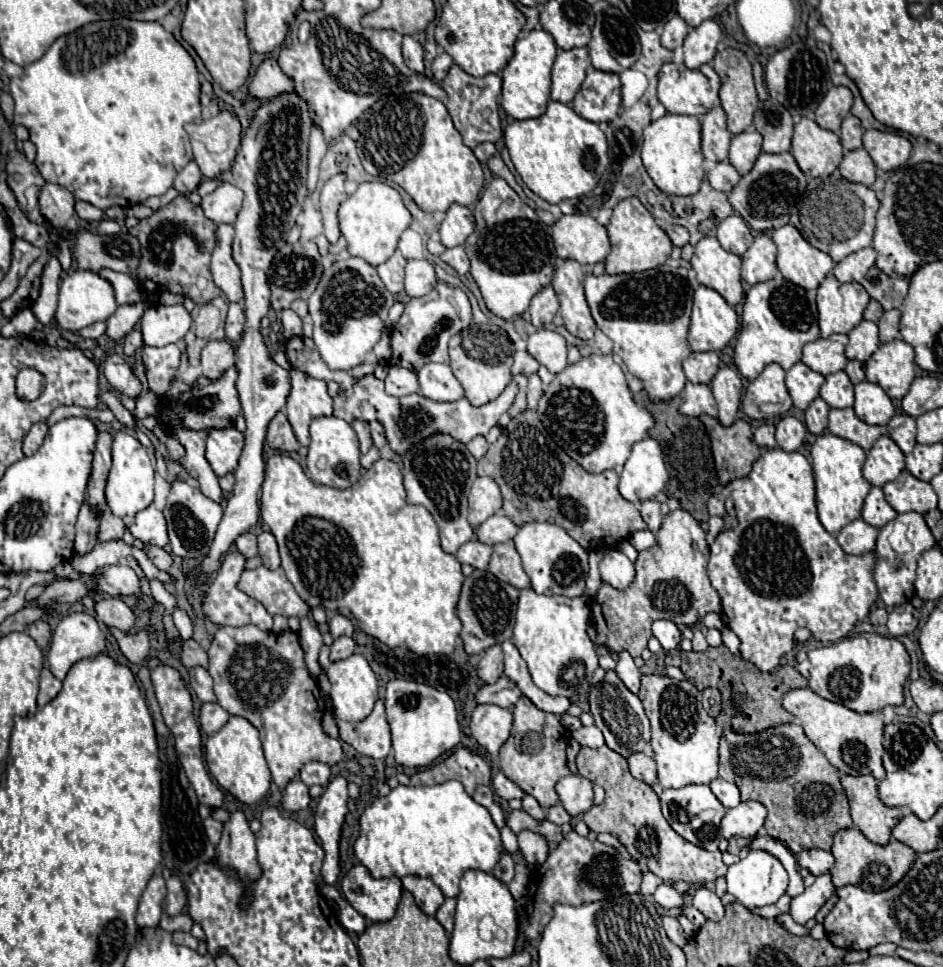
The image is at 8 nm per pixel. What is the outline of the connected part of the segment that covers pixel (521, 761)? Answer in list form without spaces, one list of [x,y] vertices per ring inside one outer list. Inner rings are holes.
[[[522,696],[512,708],[514,726],[510,738],[500,748],[500,770],[516,782],[526,794],[534,796],[538,804],[548,810],[558,802],[558,794],[554,790],[556,782],[562,776],[572,774],[566,764],[566,746],[568,746],[568,730],[562,726],[560,716],[538,710],[526,696]]]

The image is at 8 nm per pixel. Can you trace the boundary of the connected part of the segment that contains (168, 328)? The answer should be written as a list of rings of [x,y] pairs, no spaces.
[[[150,306],[142,320],[140,320],[140,332],[144,338],[144,344],[148,346],[168,346],[174,342],[180,342],[186,332],[190,330],[192,318],[186,312],[184,306]]]

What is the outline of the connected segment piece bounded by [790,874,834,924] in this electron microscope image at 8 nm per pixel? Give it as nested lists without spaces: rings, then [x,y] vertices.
[[[822,874],[816,878],[816,882],[806,888],[800,896],[792,898],[790,904],[790,916],[796,924],[806,924],[816,916],[820,906],[834,894],[834,884],[828,874]]]

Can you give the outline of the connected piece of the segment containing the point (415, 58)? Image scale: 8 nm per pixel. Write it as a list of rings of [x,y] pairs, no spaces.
[[[404,36],[402,54],[404,54],[404,62],[410,70],[424,74],[424,48],[420,46],[420,42],[414,36]]]

